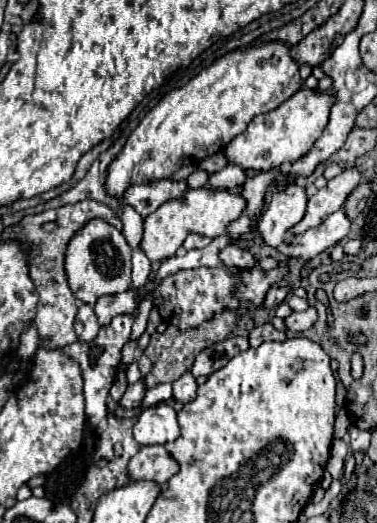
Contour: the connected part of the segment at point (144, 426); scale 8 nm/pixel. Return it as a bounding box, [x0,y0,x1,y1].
[134,403,180,445]

